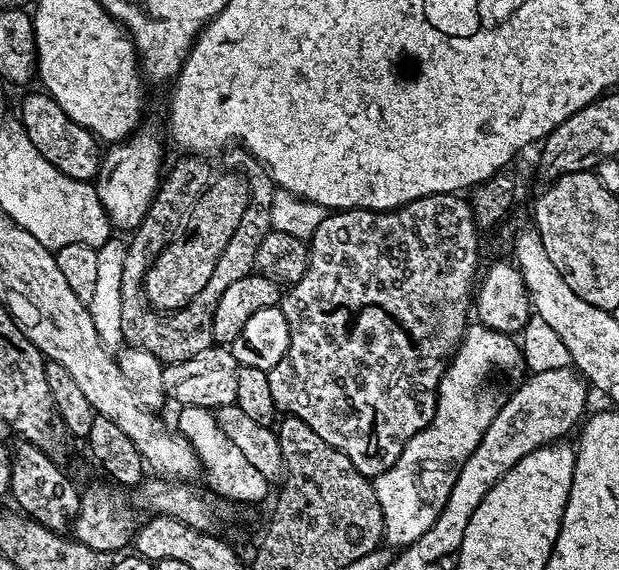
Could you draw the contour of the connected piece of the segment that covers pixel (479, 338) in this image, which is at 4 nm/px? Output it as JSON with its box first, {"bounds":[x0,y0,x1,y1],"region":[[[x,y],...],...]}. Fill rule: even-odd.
{"bounds":[373,322,522,544],"region":[[[479,322],[466,327],[465,337],[445,367],[437,388],[437,409],[429,426],[417,432],[396,462],[373,480],[373,488],[375,491],[381,488],[381,496],[393,496],[389,520],[393,520],[393,516],[401,520],[401,540],[409,544],[409,536],[418,539],[433,525],[435,518],[439,518],[447,494],[451,494],[451,486],[455,486],[455,478],[459,478],[459,470],[467,458],[471,458],[475,446],[479,446],[487,426],[491,426],[499,399],[491,389],[485,388],[489,375],[496,368],[513,372],[522,364],[522,345],[510,333],[484,328]],[[405,524],[409,524],[409,536],[405,536]]]}

